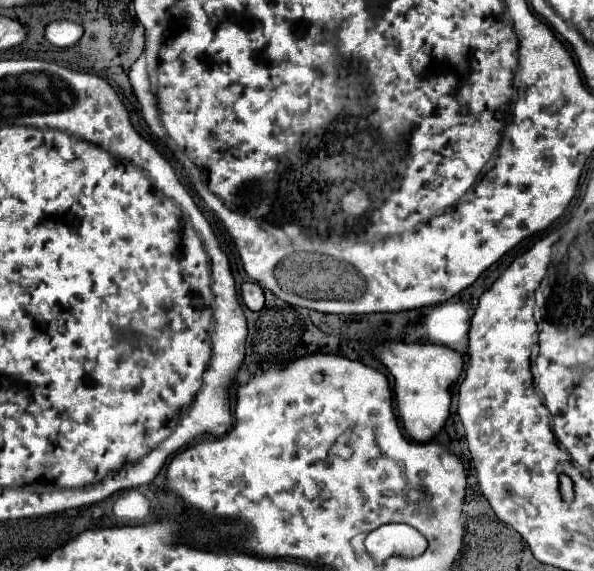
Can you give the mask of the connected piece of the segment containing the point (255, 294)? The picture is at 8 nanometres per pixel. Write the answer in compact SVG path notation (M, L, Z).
M244 282L242 284L242 298L244 298L244 304L250 310L260 310L264 306L264 292L254 282Z

